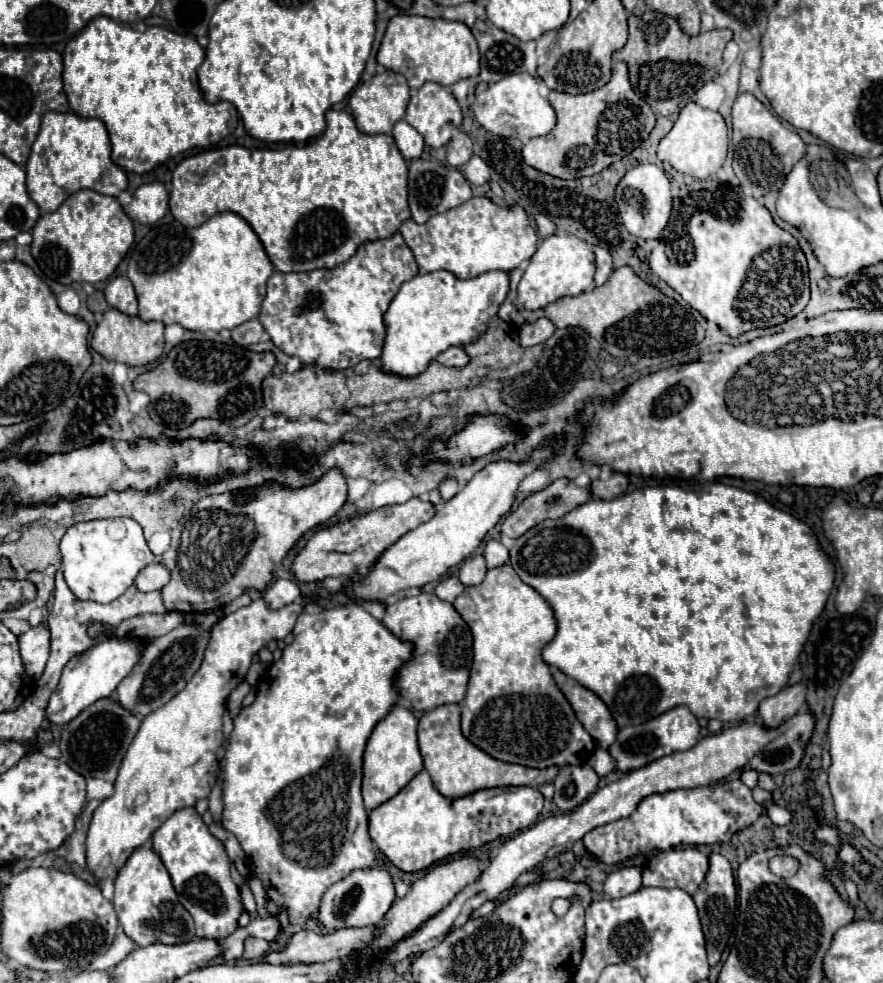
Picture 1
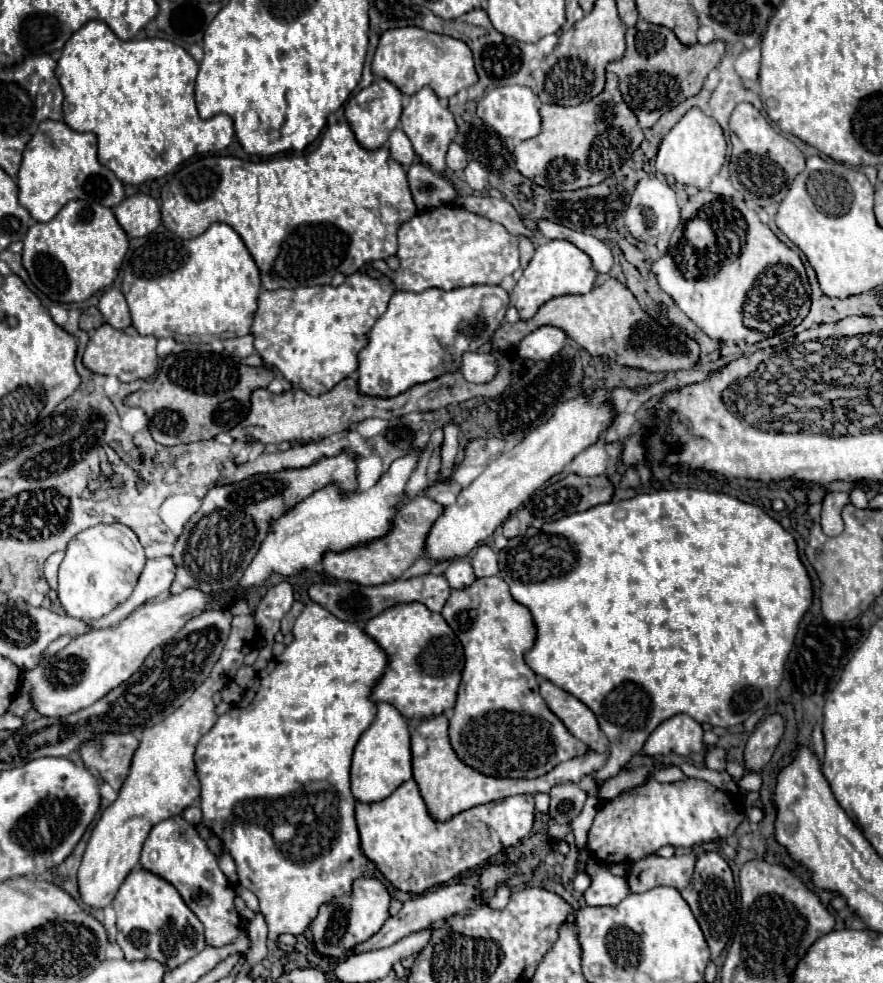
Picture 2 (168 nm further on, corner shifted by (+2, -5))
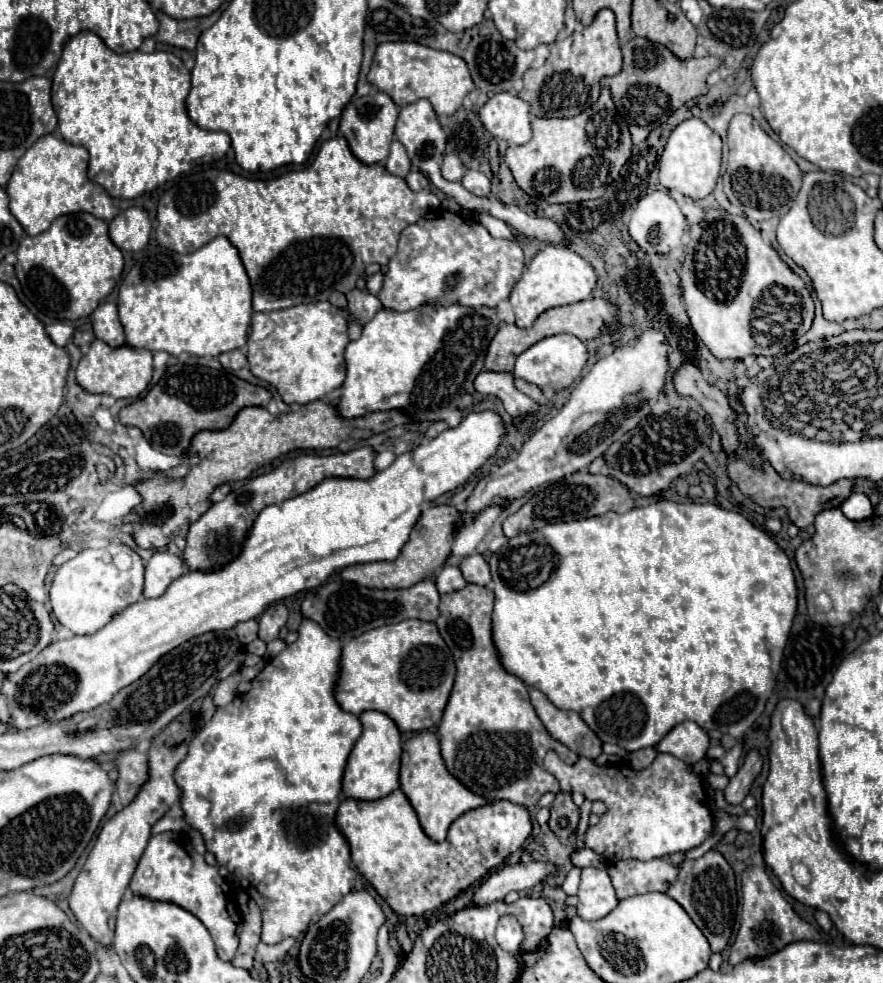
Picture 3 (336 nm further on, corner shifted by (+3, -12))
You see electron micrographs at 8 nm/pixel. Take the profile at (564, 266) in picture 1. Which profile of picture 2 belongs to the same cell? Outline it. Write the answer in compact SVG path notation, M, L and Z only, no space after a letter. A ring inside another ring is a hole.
M548 240L542 246L536 248L530 264L522 272L510 302L516 306L518 314L522 320L530 320L542 304L556 296L566 296L566 294L588 294L594 286L596 280L596 270L588 254L584 254L580 248L576 248L572 242L566 240Z

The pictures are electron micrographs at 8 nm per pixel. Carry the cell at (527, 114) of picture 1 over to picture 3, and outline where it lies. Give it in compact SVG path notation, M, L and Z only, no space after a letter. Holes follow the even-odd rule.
M513 93L493 95L479 111L485 129L509 145L523 145L531 139L531 113L529 103Z

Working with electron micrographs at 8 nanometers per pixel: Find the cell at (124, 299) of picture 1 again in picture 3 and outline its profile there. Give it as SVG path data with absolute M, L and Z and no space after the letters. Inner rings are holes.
M105 301L93 311L93 331L97 339L103 339L105 343L109 343L109 347L125 345L125 333L115 303Z

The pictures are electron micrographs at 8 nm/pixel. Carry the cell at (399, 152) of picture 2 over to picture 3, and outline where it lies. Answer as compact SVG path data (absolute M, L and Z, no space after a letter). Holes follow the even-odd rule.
M397 139L391 143L391 153L387 157L385 167L387 167L389 173L399 175L399 177L407 177L407 173L411 169L411 161L407 157L407 151L405 151L405 147Z

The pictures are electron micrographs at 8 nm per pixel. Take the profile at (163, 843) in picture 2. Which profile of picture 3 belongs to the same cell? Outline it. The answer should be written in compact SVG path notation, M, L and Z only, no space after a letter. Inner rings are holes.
M157 833L149 839L143 857L137 865L137 871L131 879L131 891L141 897L149 897L155 901L171 901L189 913L193 913L211 933L217 955L223 961L231 961L237 943L239 943L239 927L241 917L237 913L237 901L229 887L229 883L217 873L217 867L205 863L203 855L199 855L181 833Z

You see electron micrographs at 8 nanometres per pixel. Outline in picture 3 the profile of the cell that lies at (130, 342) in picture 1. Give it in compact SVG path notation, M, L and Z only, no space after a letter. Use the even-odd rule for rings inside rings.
M95 339L89 345L87 355L77 365L77 383L89 393L109 393L115 399L139 397L153 377L153 353L149 349L135 349L121 345L117 349L109 347L105 341Z

